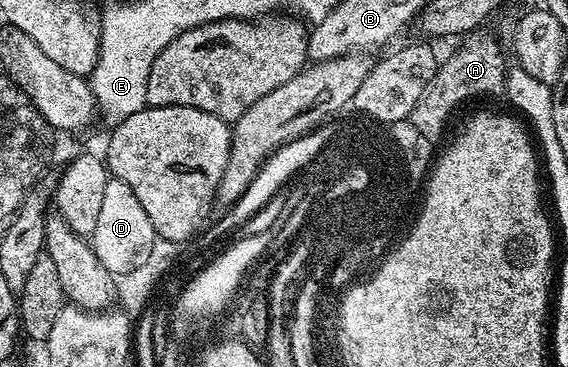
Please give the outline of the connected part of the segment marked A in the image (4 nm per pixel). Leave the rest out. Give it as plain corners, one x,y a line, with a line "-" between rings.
469,34
459,41
460,44
448,57
439,61
436,76
426,82
426,90
418,102
414,102
414,110
410,124
425,141
436,142
448,128
448,119
459,110
463,104
471,100
484,100
487,96
501,96
506,92
506,67
504,56
500,53
500,44
492,36

